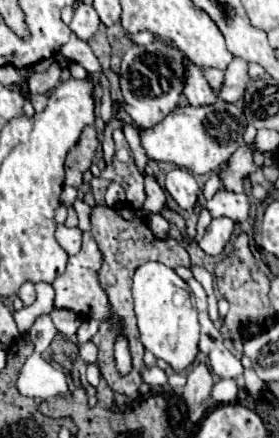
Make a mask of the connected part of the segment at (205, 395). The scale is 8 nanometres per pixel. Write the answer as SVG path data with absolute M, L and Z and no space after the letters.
M195 363L187 373L187 383L183 387L183 399L189 411L195 411L205 399L209 399L213 389L213 375L205 363Z

